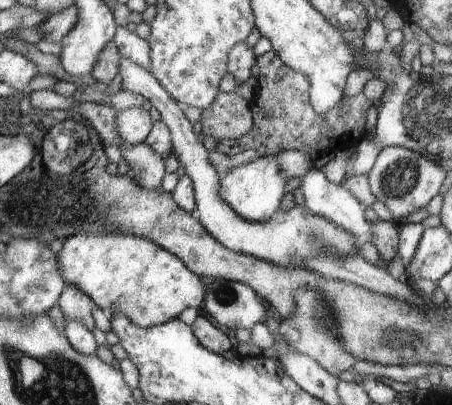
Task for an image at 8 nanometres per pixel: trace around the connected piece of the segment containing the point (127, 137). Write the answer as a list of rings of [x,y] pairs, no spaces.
[[[145,107],[128,108],[120,111],[117,115],[118,134],[126,144],[142,144],[146,137],[150,135],[149,131],[153,121]]]

